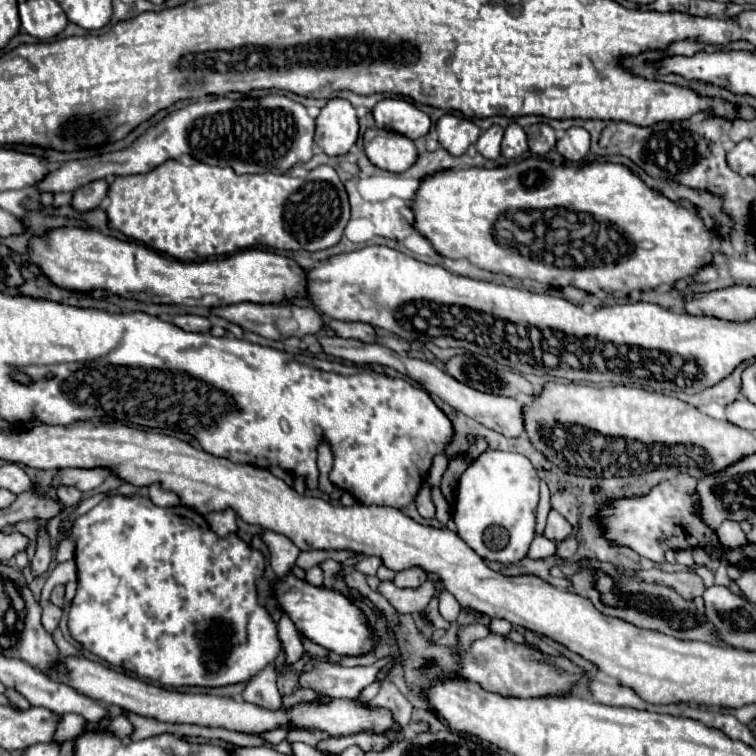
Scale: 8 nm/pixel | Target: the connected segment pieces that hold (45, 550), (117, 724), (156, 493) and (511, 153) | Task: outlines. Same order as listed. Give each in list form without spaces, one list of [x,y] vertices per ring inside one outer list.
[[[38,519],[38,529],[36,529],[36,555],[32,559],[32,573],[34,575],[42,575],[52,561],[52,543],[50,543],[50,535],[48,535],[48,521]]]
[[[116,717],[110,725],[108,725],[110,731],[114,731],[120,739],[130,739],[130,735],[134,733],[134,725],[126,719],[126,717]]]
[[[154,483],[154,485],[150,487],[150,499],[152,499],[152,503],[156,503],[156,505],[160,505],[160,507],[174,507],[174,505],[180,503],[180,499],[178,499],[176,493],[164,491],[158,483]]]
[[[510,123],[502,139],[502,155],[506,159],[518,159],[524,151],[528,151],[526,133],[518,123]]]

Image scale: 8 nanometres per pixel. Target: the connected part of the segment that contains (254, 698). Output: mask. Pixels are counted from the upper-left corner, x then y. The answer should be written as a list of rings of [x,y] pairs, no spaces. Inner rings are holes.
[[[272,665],[264,667],[256,677],[250,679],[248,687],[242,693],[244,701],[250,701],[254,705],[260,705],[264,709],[284,709],[282,707],[282,697],[276,689],[276,669]]]

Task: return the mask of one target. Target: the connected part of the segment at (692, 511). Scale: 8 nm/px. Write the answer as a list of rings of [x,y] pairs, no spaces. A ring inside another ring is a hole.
[[[678,475],[670,481],[656,485],[648,495],[638,499],[616,499],[602,509],[604,523],[608,527],[606,537],[616,545],[628,545],[642,557],[652,561],[662,561],[666,549],[692,549],[698,545],[716,545],[718,537],[712,529],[708,529],[698,513],[698,495],[696,495],[696,479],[690,475]],[[662,537],[662,541],[658,541]]]

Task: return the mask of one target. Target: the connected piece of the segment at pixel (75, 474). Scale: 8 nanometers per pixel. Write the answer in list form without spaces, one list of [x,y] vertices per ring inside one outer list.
[[[94,467],[94,469],[60,469],[60,473],[56,475],[54,483],[60,485],[74,485],[80,491],[92,491],[96,487],[100,487],[104,483],[104,479],[110,475],[112,471],[108,467]]]

